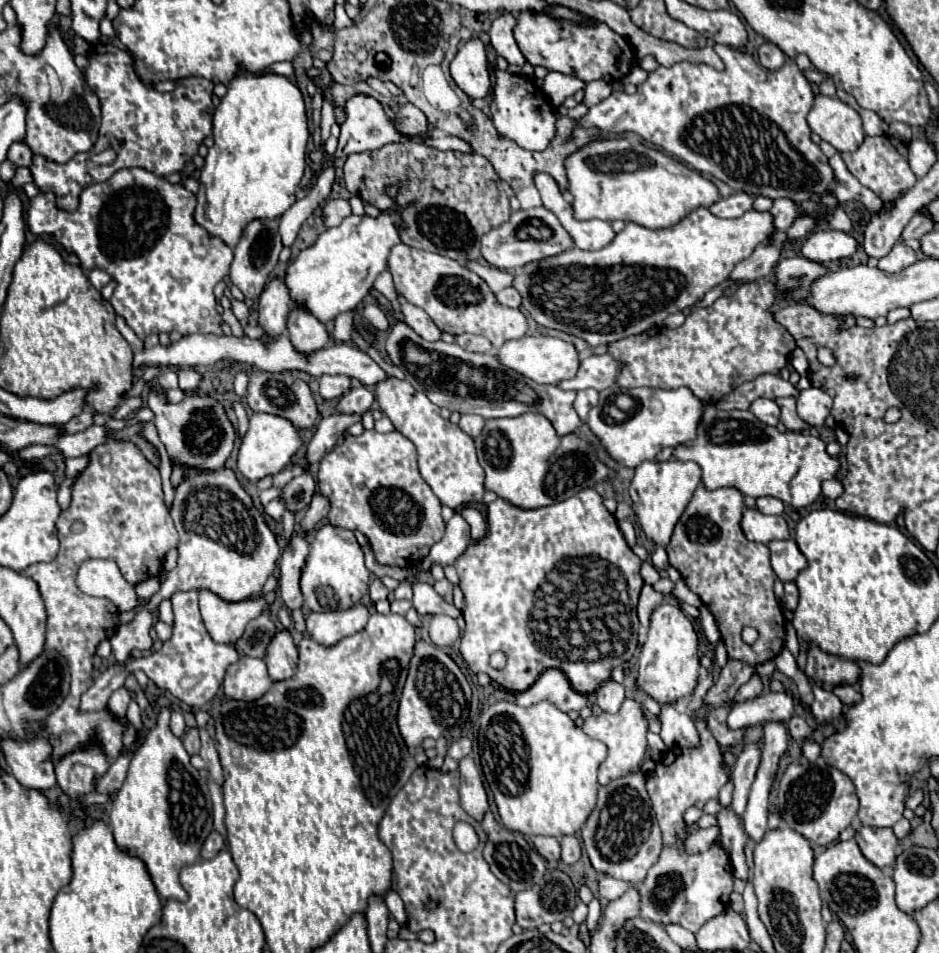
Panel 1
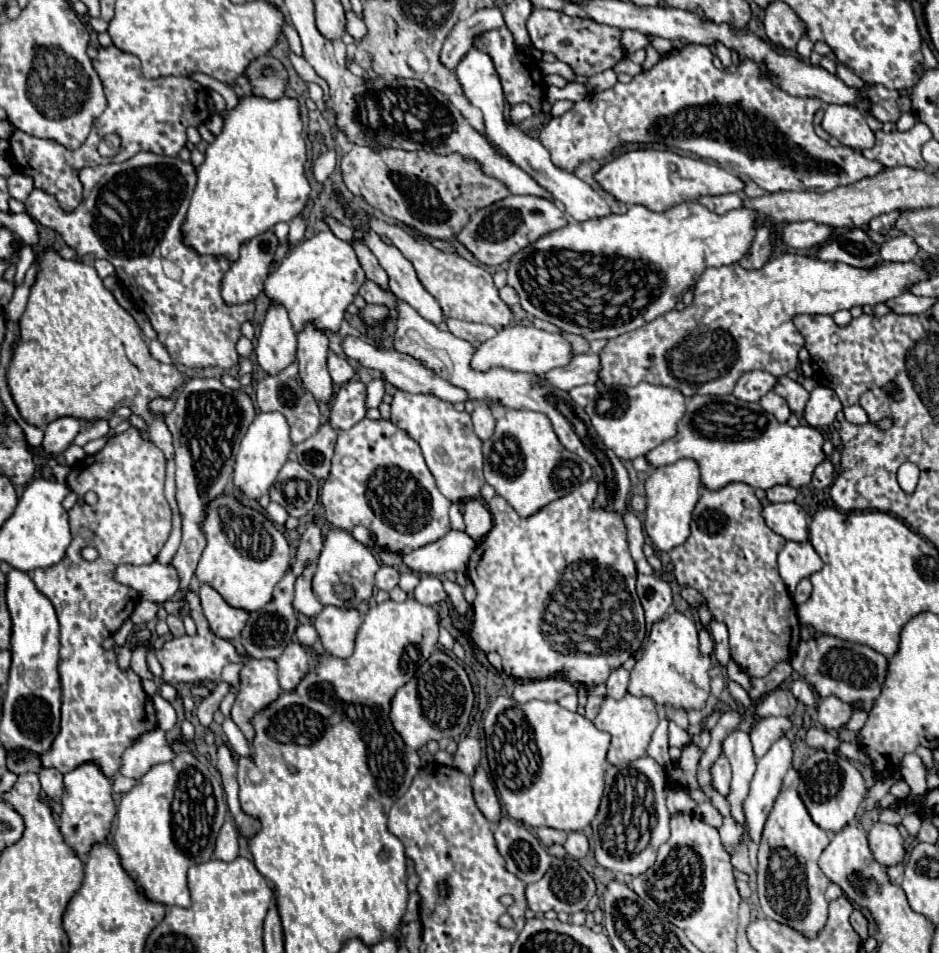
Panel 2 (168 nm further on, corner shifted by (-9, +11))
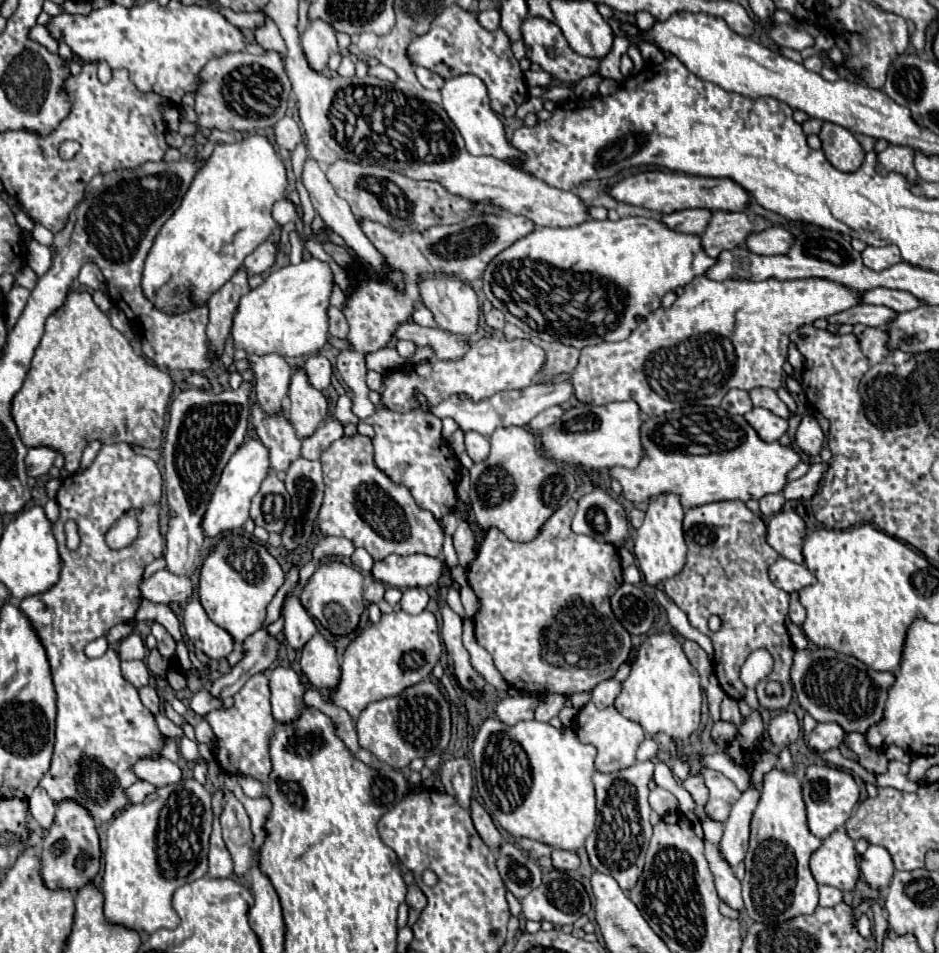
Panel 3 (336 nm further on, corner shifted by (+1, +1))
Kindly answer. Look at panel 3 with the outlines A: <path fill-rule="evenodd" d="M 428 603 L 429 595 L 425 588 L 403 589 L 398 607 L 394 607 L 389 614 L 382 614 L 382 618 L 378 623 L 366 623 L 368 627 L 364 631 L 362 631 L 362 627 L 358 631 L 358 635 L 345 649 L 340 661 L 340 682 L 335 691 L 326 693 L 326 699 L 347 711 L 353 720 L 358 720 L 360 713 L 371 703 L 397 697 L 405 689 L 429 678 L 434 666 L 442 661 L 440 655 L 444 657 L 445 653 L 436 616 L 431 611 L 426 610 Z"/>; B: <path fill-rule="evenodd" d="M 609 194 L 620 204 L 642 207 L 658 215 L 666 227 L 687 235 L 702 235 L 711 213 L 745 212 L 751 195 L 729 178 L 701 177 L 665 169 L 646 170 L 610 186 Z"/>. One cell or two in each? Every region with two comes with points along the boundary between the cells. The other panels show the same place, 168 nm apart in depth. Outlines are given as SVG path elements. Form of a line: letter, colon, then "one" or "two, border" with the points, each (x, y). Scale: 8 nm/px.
A: two, border (398, 607), (410, 614), (416, 614), (425, 610)
B: two, border (711, 212), (707, 208), (695, 207), (674, 210), (658, 215)

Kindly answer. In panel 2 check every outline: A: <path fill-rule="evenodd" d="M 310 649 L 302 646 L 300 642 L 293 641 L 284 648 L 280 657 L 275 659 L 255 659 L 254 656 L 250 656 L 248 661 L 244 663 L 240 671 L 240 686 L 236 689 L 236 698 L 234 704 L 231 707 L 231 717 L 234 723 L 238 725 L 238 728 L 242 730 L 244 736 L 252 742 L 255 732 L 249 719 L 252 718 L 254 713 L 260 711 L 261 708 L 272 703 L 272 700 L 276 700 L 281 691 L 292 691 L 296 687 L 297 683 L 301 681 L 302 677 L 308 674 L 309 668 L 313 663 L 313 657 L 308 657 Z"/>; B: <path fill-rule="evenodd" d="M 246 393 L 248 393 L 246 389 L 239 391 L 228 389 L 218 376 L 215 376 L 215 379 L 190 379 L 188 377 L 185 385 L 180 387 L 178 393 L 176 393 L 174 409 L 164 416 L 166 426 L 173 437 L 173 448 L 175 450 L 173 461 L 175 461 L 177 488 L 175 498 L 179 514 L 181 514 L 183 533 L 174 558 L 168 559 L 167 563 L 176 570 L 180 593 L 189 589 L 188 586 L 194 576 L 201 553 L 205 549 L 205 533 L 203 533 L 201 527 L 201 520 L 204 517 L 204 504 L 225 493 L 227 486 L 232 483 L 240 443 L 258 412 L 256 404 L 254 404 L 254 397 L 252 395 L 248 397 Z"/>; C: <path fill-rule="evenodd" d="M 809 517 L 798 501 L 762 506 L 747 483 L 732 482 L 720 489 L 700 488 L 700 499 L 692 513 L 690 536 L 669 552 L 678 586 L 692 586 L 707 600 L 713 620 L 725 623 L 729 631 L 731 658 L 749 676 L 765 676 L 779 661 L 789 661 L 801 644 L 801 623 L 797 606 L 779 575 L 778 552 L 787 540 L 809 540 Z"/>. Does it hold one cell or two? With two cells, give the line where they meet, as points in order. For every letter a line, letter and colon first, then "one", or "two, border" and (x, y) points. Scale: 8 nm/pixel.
A: two, border (276, 660), (277, 681), (283, 689)
B: one
C: two, border (763, 506), (760, 513), (765, 524), (787, 539)

